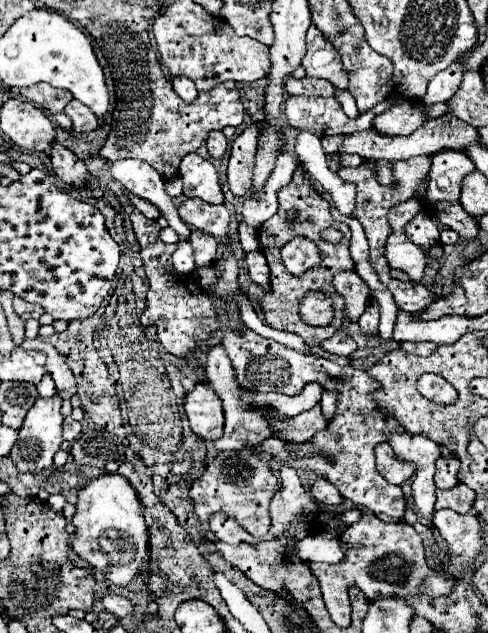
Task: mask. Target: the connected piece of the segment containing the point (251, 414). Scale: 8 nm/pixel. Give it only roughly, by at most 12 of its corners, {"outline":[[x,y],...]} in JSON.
{"outline":[[224,346],[208,350],[206,378],[224,402],[218,450],[274,438],[288,420],[320,404],[322,388],[298,396],[246,392]]}

